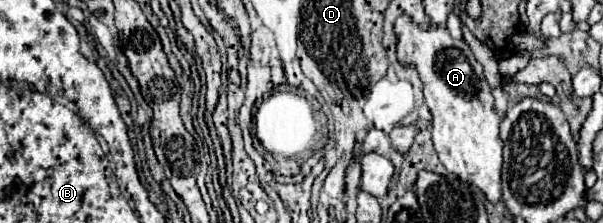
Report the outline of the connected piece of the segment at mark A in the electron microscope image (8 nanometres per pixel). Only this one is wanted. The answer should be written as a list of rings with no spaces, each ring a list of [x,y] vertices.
[[[398,17],[398,59],[412,63],[424,83],[424,99],[432,113],[432,141],[442,165],[461,182],[476,185],[490,203],[502,199],[500,171],[502,171],[502,117],[494,109],[492,89],[484,77],[482,65],[476,61],[468,43],[450,37],[448,29],[432,27],[422,31],[410,17]]]

